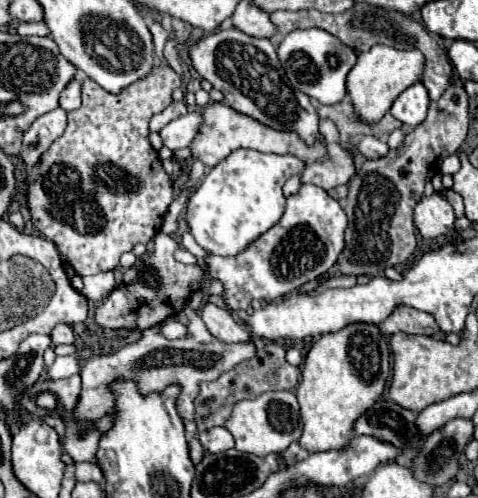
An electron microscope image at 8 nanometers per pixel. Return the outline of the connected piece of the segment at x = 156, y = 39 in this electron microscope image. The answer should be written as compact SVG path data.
M151 23L149 31L151 31L151 35L153 35L153 45L155 45L155 51L157 51L157 55L161 55L163 45L165 45L165 41L169 39L169 33L167 33L167 31L165 31L159 23Z

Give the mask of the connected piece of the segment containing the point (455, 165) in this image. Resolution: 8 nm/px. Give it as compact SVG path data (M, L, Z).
M457 153L442 160L439 165L438 173L443 177L444 175L454 175L461 168L461 162Z

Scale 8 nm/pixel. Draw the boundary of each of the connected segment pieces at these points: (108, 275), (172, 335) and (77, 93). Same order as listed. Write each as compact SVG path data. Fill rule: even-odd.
M105 271L105 273L91 275L91 277L83 277L83 291L81 293L91 301L103 301L117 287L121 287L121 285L115 281L113 271Z
M179 321L163 323L163 335L167 339L185 339L187 337L187 325L183 325Z
M75 79L71 81L63 93L61 93L61 99L59 99L59 107L65 109L65 111L73 111L77 107L81 107L81 81Z

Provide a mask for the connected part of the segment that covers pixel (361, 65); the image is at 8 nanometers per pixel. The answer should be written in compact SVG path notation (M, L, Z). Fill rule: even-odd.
M375 45L367 53L361 53L353 71L349 71L347 79L347 93L353 103L353 111L357 119L363 123L379 123L383 115L391 109L393 101L401 91L409 85L417 83L423 73L423 53L413 51L399 51L387 45Z

